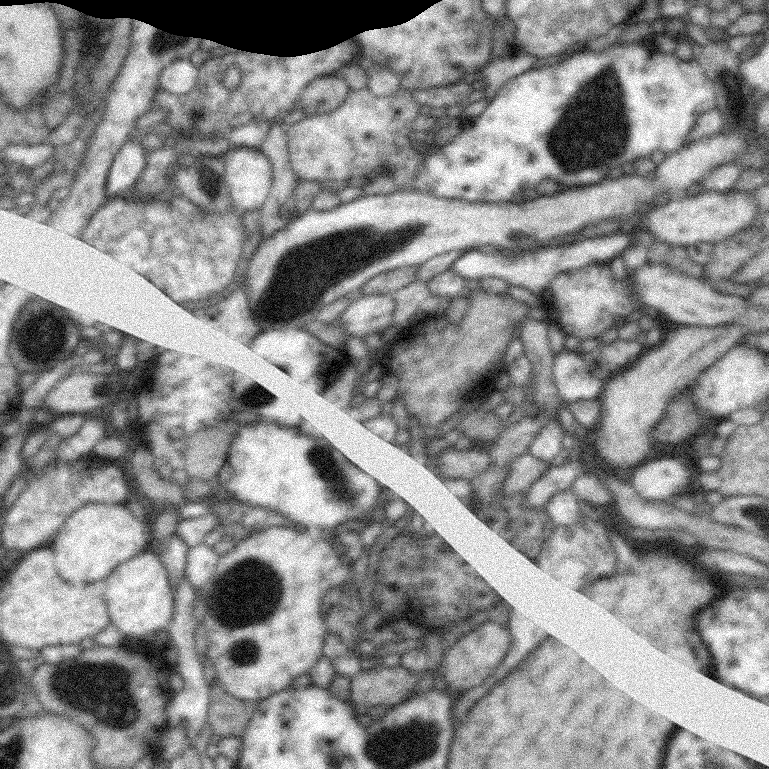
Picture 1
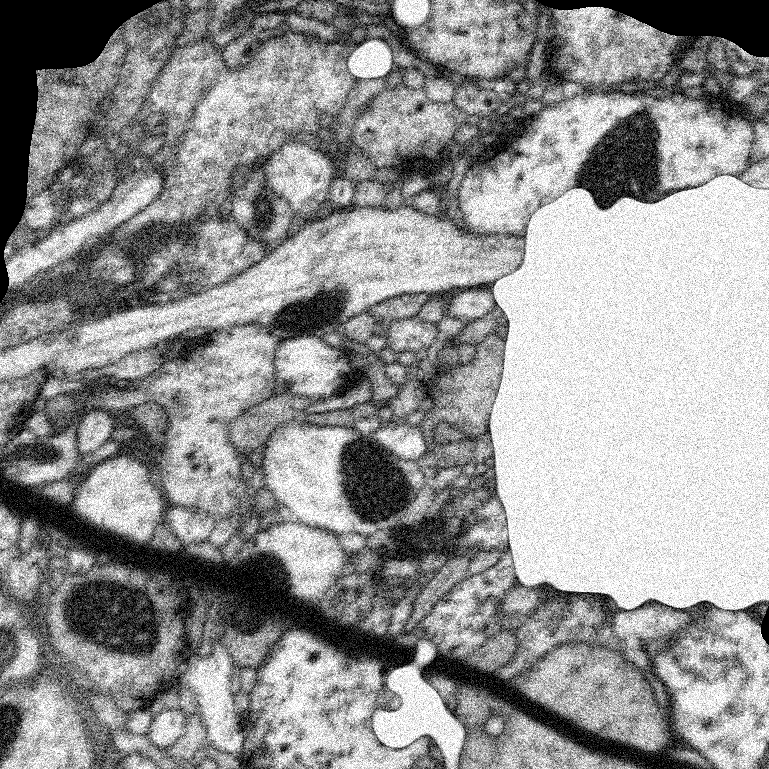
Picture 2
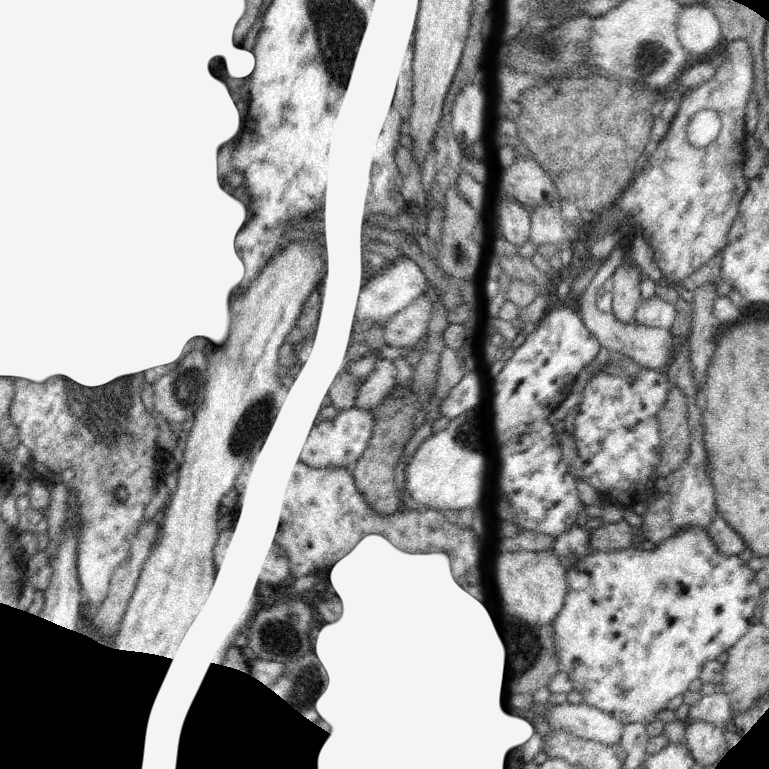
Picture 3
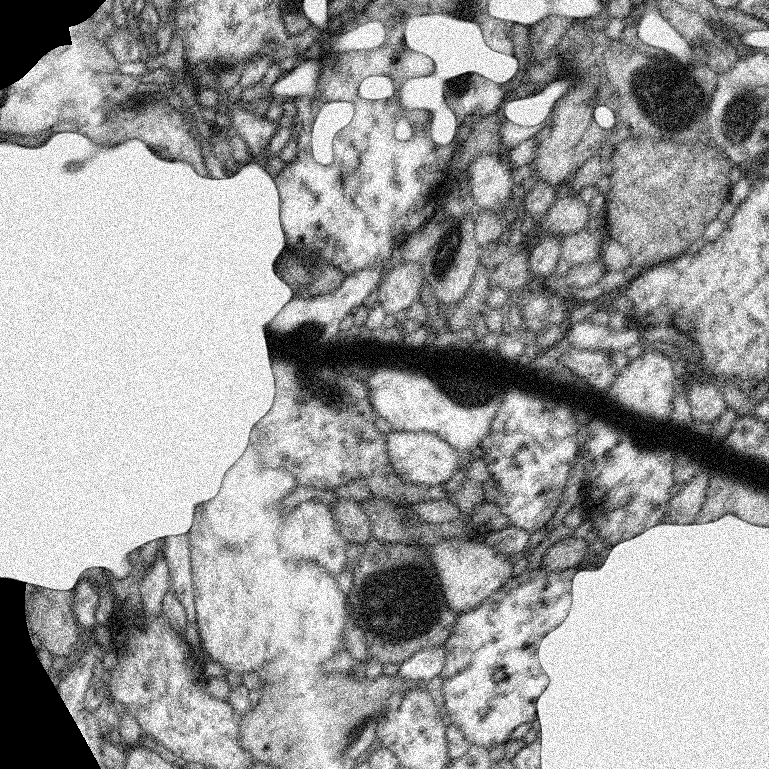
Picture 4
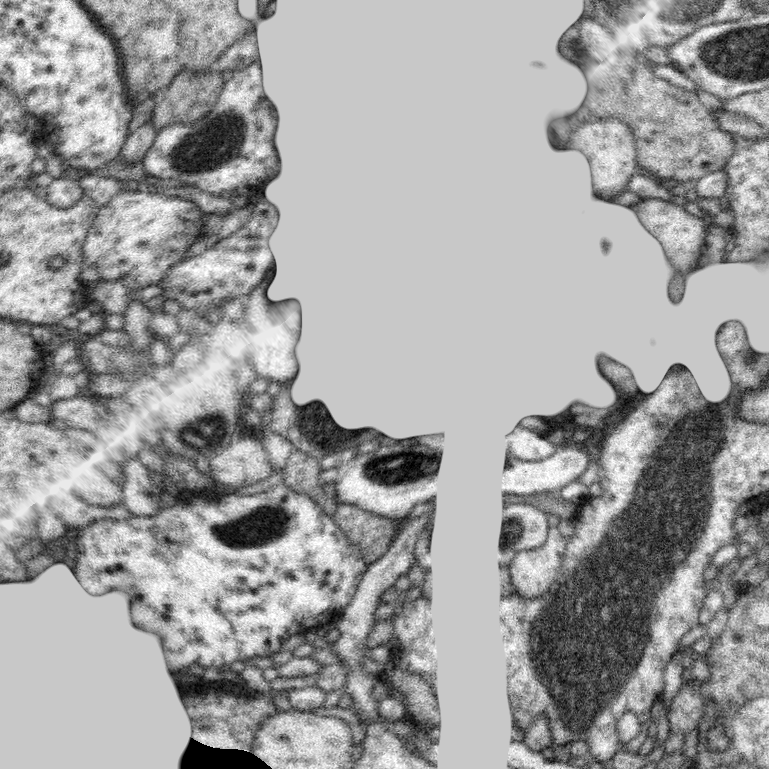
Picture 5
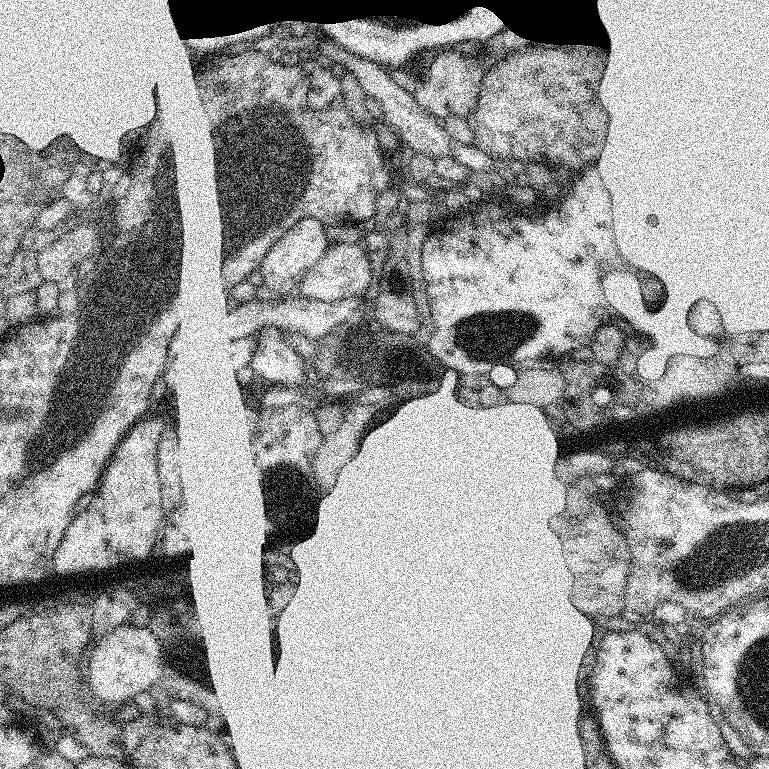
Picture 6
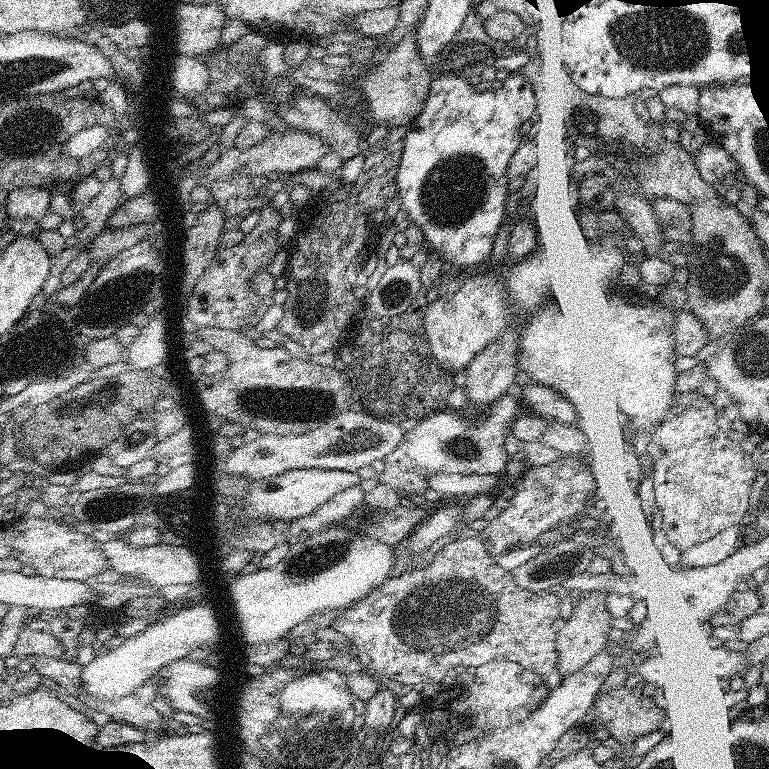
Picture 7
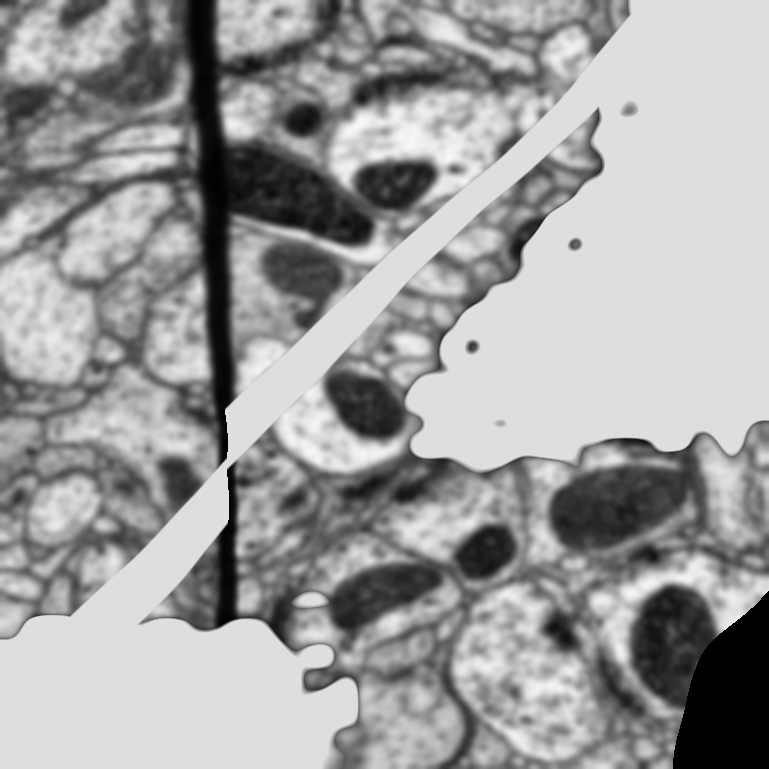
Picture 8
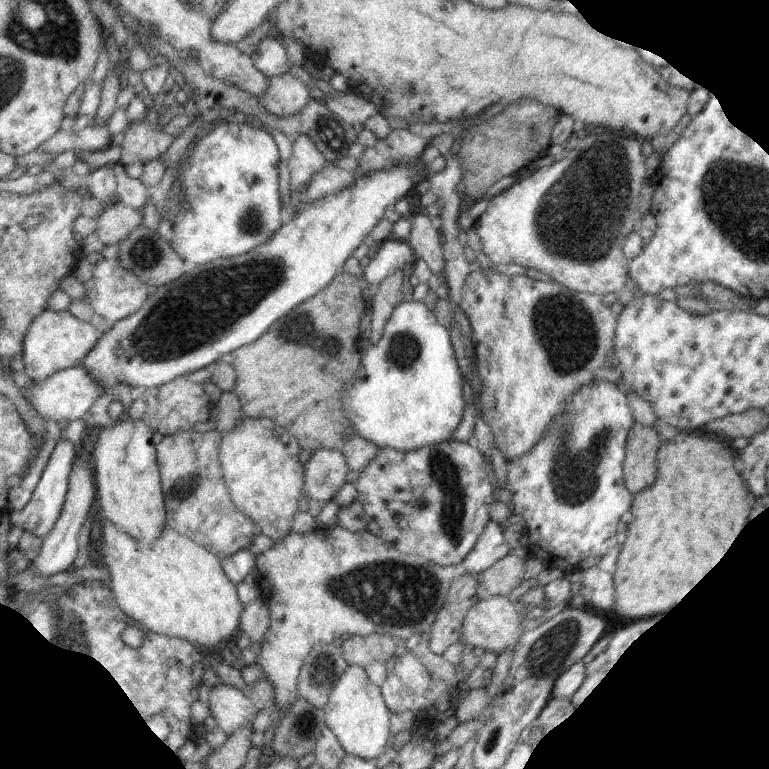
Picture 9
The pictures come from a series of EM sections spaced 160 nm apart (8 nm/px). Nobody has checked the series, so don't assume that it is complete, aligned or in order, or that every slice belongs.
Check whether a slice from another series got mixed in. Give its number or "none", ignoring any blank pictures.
7

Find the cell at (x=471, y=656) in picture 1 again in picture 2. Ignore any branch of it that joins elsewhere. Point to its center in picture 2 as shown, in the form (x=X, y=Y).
(x=498, y=650)

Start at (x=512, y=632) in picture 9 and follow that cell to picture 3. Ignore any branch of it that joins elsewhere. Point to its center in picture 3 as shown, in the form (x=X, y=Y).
(x=529, y=586)

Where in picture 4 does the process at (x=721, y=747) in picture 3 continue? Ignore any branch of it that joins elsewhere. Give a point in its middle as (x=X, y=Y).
(x=533, y=762)

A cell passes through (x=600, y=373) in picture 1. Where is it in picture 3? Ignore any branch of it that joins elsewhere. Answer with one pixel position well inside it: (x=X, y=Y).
(x=516, y=224)

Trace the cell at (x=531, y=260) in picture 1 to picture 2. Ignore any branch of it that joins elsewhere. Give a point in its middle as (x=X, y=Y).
(x=471, y=304)

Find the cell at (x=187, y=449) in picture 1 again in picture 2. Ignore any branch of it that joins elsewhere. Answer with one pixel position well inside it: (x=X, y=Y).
(x=251, y=430)

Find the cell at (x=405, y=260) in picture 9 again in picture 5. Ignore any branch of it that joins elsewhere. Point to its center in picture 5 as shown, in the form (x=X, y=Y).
(x=281, y=354)

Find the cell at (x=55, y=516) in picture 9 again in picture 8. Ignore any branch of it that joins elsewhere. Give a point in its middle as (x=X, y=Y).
(x=168, y=136)

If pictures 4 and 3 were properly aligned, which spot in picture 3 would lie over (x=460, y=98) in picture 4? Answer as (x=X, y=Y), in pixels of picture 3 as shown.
(x=397, y=127)

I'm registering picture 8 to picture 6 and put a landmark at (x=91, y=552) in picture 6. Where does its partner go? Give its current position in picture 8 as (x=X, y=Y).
(x=36, y=298)

